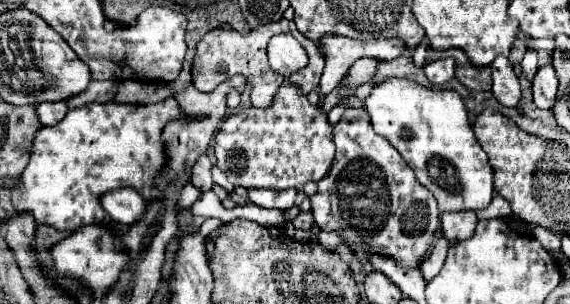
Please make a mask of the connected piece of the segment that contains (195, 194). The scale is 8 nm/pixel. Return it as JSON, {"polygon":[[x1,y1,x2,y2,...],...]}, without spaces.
{"polygon":[[187,184,179,196,179,202,177,202,177,208,191,208,197,200,201,198,201,192,193,186,193,184]]}

